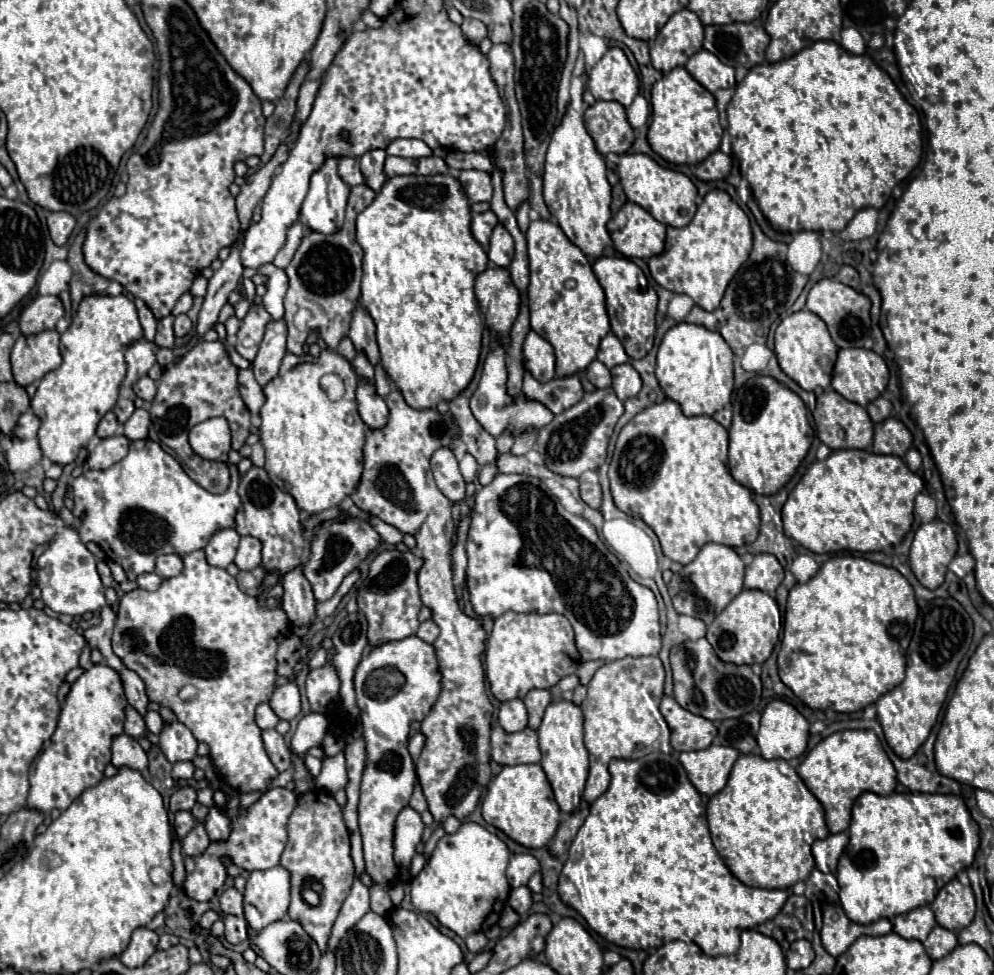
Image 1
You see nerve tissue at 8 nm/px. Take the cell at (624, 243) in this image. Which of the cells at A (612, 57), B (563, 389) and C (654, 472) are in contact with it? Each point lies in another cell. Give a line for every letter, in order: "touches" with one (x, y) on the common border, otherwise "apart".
A: apart
B: apart
C: apart

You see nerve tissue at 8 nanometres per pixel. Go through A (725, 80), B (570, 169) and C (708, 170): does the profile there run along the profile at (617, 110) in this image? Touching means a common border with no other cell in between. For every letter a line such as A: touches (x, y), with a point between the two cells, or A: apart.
A: apart
B: touches (590, 135)
C: apart

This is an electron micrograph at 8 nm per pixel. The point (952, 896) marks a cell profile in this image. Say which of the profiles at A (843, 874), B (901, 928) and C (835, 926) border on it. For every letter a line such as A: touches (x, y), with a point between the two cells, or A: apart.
A: touches (940, 889)
B: touches (933, 914)
C: apart

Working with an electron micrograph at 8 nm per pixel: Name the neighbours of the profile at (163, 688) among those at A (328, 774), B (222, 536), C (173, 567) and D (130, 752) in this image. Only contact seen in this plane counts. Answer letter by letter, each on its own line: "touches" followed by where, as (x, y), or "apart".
A: apart
B: touches (210, 563)
C: touches (180, 573)
D: apart

